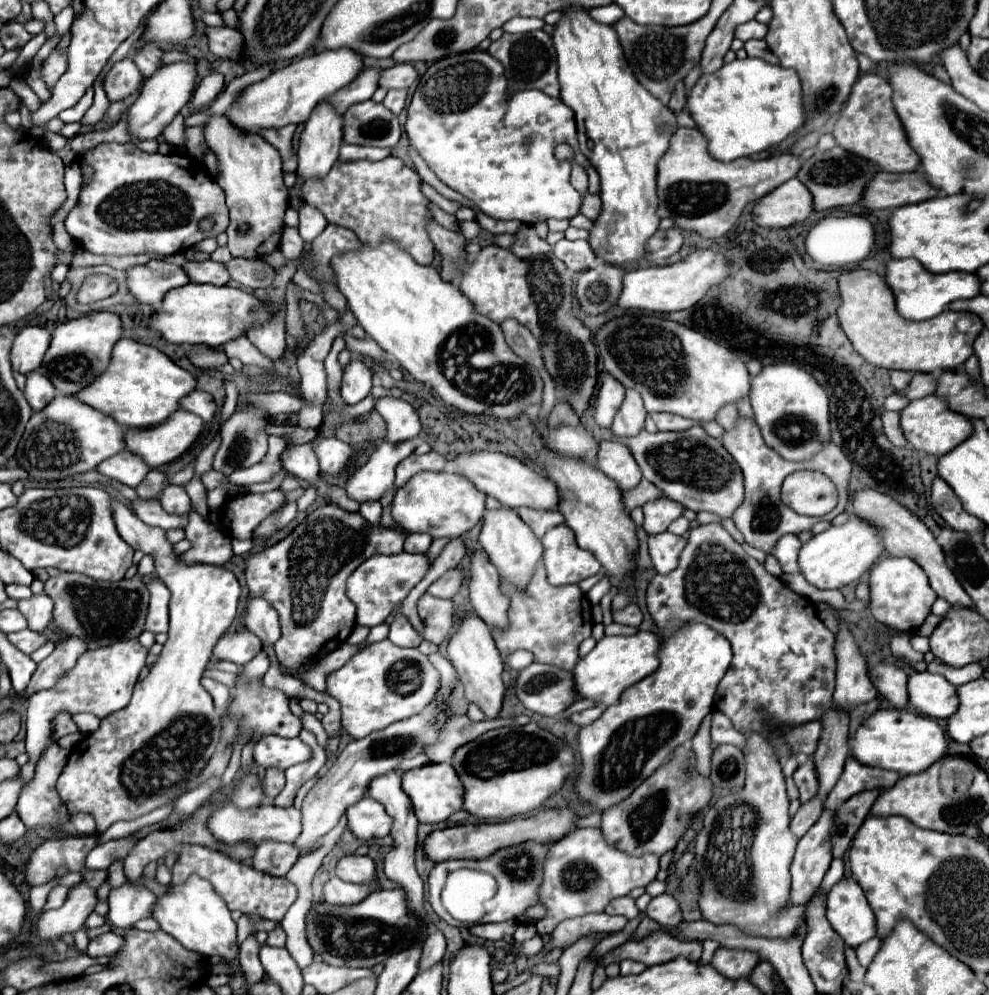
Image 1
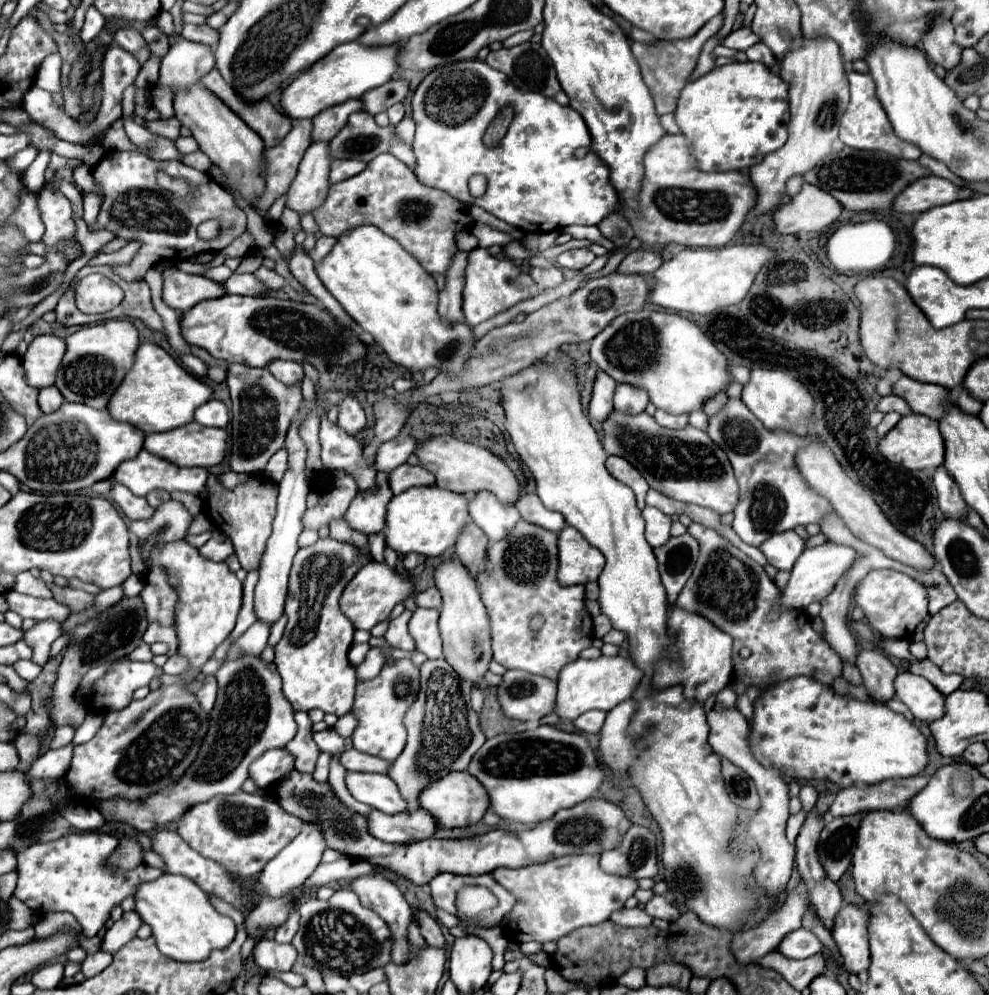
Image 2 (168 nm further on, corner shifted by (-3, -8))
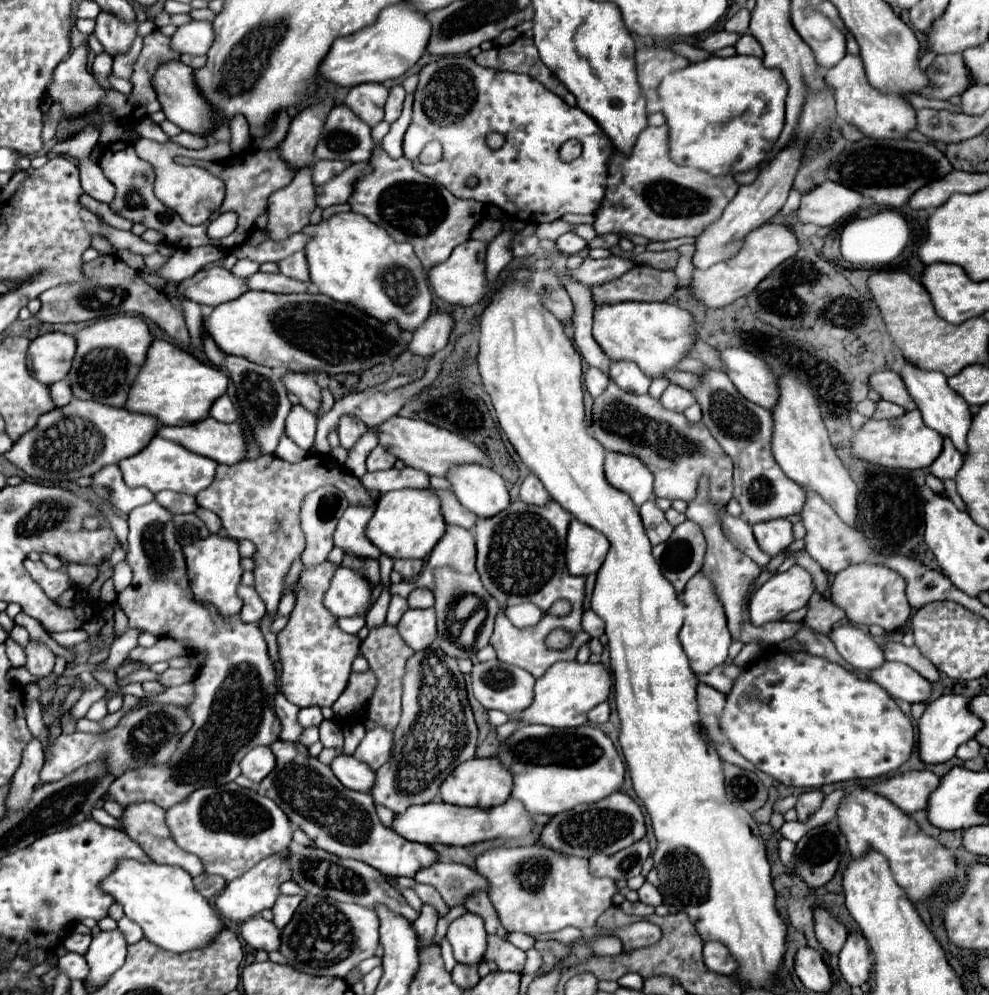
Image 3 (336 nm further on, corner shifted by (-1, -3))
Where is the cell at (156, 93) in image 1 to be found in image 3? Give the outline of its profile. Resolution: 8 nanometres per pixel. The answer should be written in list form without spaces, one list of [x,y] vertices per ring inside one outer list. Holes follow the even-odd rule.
[[[192,20],[190,24],[180,26],[174,36],[170,38],[170,48],[178,54],[190,54],[190,56],[206,56],[208,48],[214,42],[212,36],[212,24]]]

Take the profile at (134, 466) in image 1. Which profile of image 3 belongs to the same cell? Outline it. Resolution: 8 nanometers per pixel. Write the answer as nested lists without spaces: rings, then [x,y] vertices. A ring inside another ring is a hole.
[[[154,436],[146,448],[142,448],[138,454],[134,454],[130,458],[120,460],[118,466],[124,474],[124,482],[130,488],[144,486],[144,488],[152,490],[154,494],[160,490],[172,490],[172,492],[196,496],[200,490],[210,486],[210,482],[214,480],[214,472],[216,472],[218,464],[210,458],[202,458],[198,454],[188,452],[180,444],[174,444],[170,440],[162,440],[162,438]]]

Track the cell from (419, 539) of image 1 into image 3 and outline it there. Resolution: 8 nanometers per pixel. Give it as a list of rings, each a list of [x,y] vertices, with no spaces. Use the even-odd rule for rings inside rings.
[[[396,560],[394,562],[394,570],[398,570],[406,580],[416,578],[422,572],[424,562],[422,560]]]

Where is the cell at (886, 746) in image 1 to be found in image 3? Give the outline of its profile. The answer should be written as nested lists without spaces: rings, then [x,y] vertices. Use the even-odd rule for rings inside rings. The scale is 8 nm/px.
[[[806,652],[772,654],[770,660],[766,656],[750,662],[728,694],[726,708],[722,710],[722,730],[736,752],[758,770],[782,784],[798,788],[820,788],[834,782],[886,776],[898,770],[914,748],[914,728],[908,716],[882,686],[872,680],[860,680],[842,666]]]

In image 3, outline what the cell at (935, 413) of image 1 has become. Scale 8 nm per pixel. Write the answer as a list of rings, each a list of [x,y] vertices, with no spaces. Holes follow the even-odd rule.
[[[912,410],[892,420],[868,420],[854,434],[852,452],[862,460],[890,468],[906,468],[906,470],[928,468],[942,452],[942,436],[924,426],[920,412]]]

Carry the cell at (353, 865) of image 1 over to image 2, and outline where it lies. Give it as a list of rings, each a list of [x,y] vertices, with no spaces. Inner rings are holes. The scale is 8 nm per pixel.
[[[382,873],[372,877],[358,877],[352,881],[352,891],[360,897],[362,905],[378,913],[392,933],[392,961],[402,965],[410,957],[408,925],[412,923],[412,909],[394,883]]]

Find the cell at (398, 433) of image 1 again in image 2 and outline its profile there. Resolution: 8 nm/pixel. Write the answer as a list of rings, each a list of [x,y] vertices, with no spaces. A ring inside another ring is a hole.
[[[402,429],[402,433],[396,439],[382,443],[380,449],[376,451],[376,457],[374,457],[376,471],[390,473],[392,469],[404,465],[406,459],[414,453],[414,449],[416,449],[416,439]]]

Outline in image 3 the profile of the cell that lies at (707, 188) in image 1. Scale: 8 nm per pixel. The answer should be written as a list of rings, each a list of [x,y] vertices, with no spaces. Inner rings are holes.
[[[648,126],[636,140],[632,154],[624,156],[620,152],[614,152],[610,164],[608,164],[608,184],[606,184],[606,198],[602,202],[602,210],[596,212],[596,222],[594,230],[596,234],[642,234],[650,242],[660,242],[660,240],[672,240],[672,238],[682,238],[682,236],[700,236],[710,224],[714,224],[728,202],[736,196],[738,192],[738,182],[734,180],[732,174],[726,176],[710,176],[708,172],[696,170],[696,168],[686,168],[676,164],[670,158],[670,146],[668,146],[668,128],[666,126]]]

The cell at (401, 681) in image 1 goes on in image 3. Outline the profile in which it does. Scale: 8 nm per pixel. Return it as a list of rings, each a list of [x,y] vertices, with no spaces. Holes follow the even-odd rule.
[[[374,726],[366,732],[364,740],[358,744],[354,758],[378,770],[382,764],[386,764],[386,760],[390,760],[392,746],[394,746],[394,734],[384,726]]]

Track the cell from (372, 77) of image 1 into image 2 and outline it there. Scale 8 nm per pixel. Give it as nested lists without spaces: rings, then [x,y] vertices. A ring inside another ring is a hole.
[[[348,99],[340,105],[332,105],[324,111],[320,111],[314,119],[312,119],[312,143],[318,141],[330,141],[342,127],[344,121],[348,121],[350,113],[360,111],[362,101],[360,99]]]

